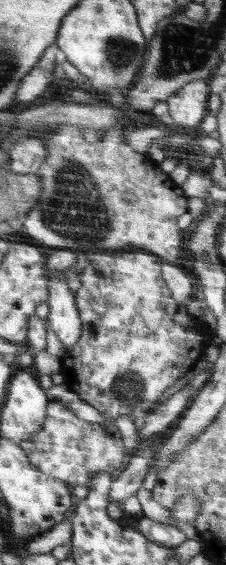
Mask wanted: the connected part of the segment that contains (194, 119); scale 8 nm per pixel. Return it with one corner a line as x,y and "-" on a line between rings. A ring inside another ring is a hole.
197,79
165,100
171,119
177,123
178,131
183,132
184,127
193,129
203,122
207,117
207,97
209,89
205,85
205,79

